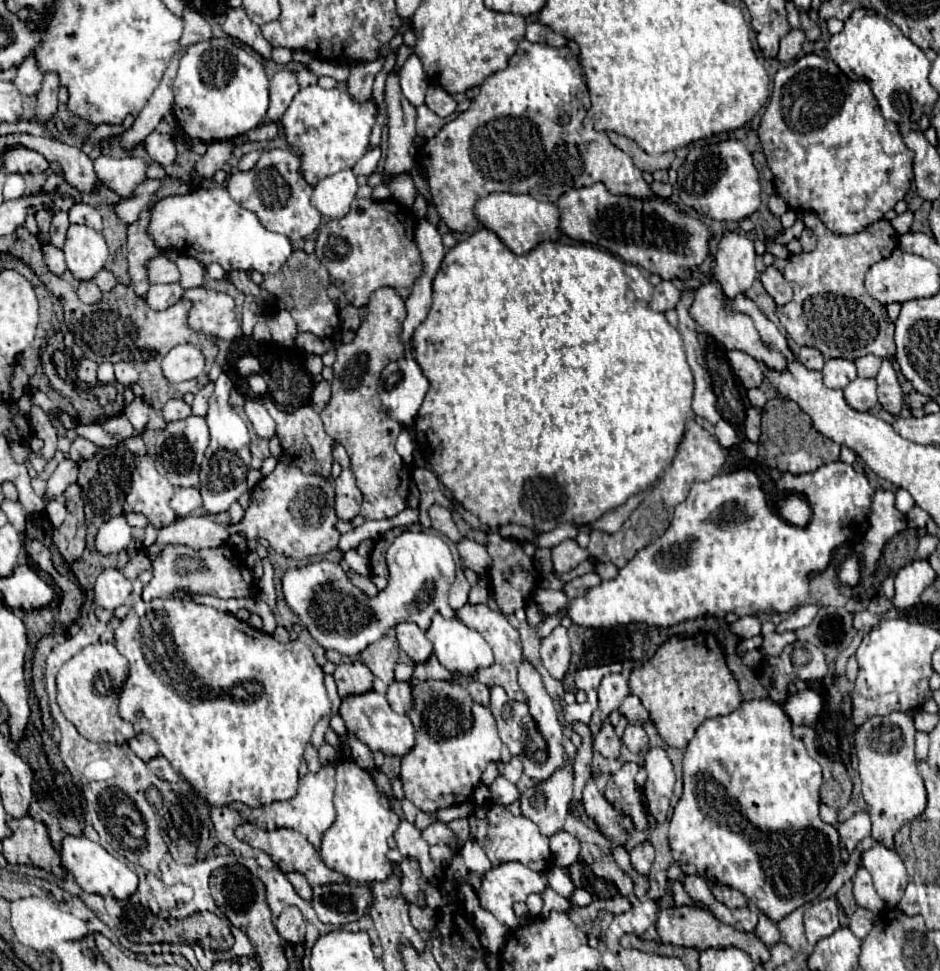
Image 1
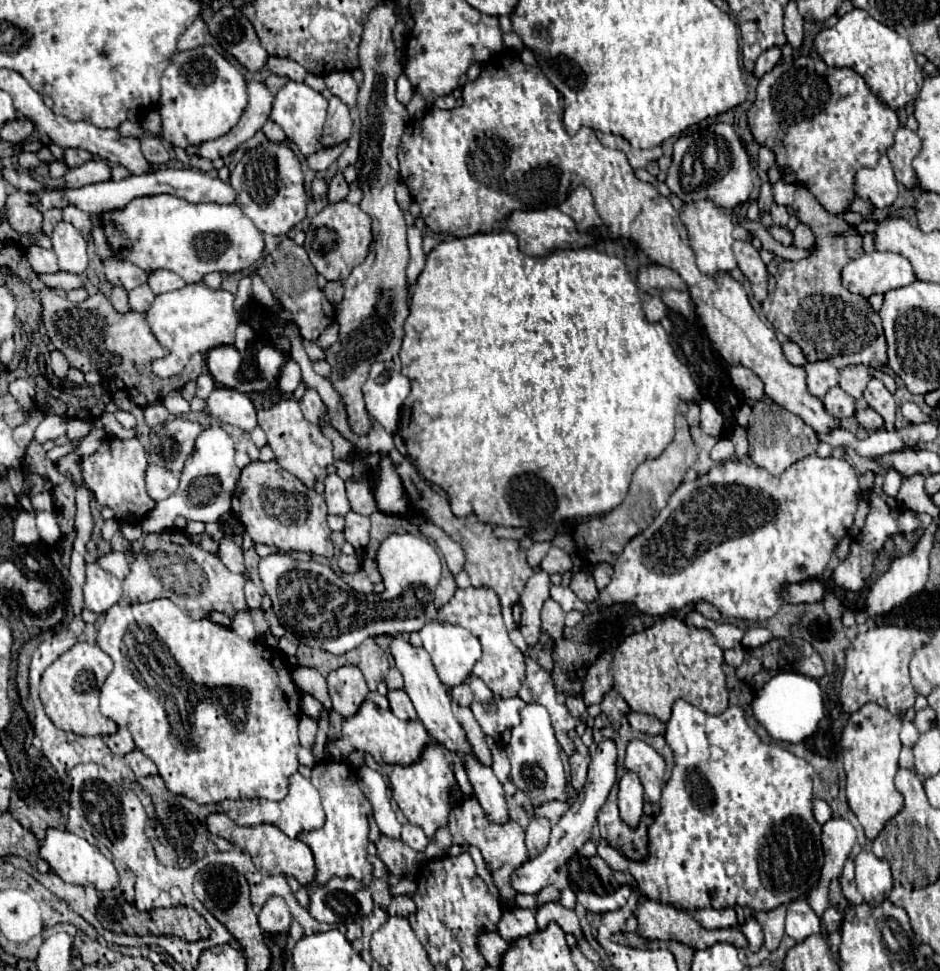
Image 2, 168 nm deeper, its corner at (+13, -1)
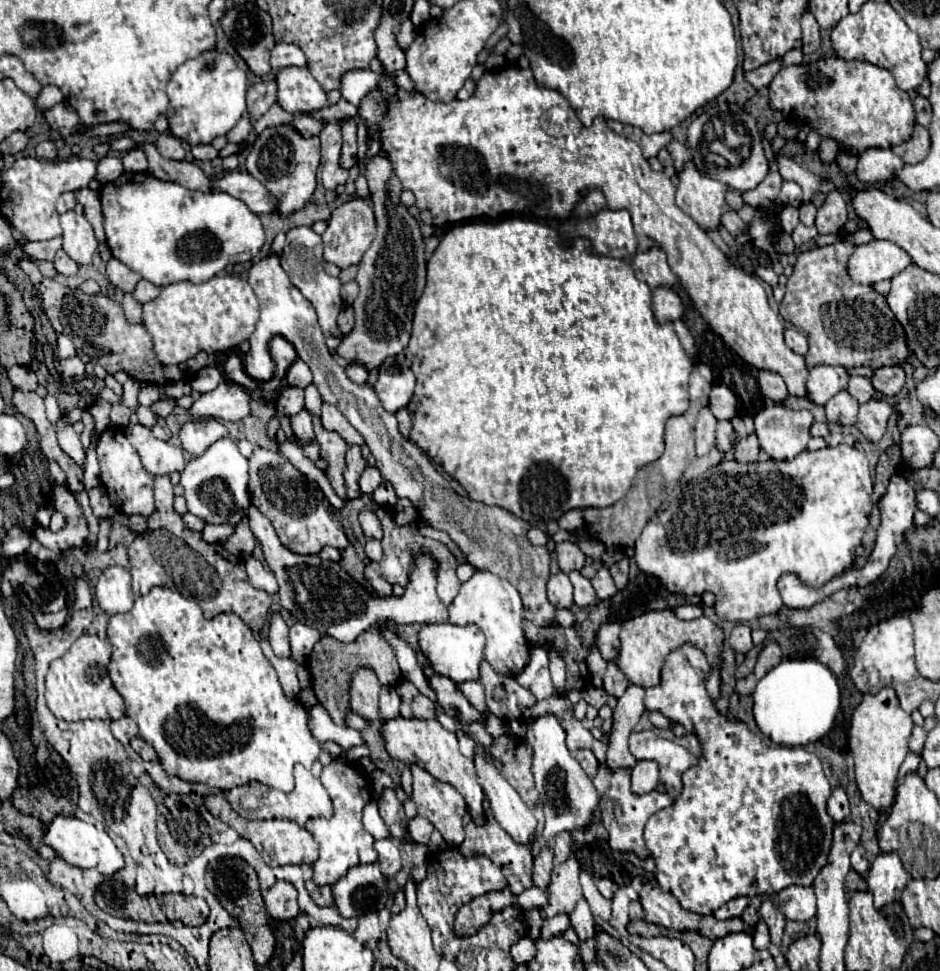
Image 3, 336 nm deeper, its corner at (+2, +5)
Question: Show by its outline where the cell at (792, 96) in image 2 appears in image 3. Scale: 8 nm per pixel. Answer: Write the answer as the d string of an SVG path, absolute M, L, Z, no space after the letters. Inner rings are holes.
M826 57L814 63L788 65L772 79L770 107L786 121L810 125L820 137L834 139L842 151L862 155L866 149L892 149L904 143L914 129L914 107L910 97L894 83L892 73L866 61L844 61Z

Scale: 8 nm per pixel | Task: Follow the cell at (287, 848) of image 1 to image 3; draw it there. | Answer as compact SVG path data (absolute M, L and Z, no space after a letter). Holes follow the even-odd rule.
M208 795L206 797L206 807L208 811L222 819L224 823L228 823L232 829L236 829L240 833L240 837L248 839L256 849L258 853L262 855L262 859L266 861L266 865L272 865L272 867L278 867L278 865L314 865L316 863L316 857L318 857L318 845L314 841L314 837L298 827L294 821L280 821L280 819L270 819L270 821L248 821L244 817L240 817L226 801L224 795Z

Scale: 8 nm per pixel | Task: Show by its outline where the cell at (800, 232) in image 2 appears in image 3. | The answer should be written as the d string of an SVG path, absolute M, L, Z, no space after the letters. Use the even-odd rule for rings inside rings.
M830 191L826 203L816 213L816 229L820 235L836 233L848 219L848 205L840 191Z

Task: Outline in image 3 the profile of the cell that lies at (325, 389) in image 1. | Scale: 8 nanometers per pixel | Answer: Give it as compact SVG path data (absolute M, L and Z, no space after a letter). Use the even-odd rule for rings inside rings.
M324 403L324 405L322 405L320 419L322 419L322 425L324 425L328 431L336 431L348 445L364 445L362 435L348 423L348 419L346 419L334 405Z

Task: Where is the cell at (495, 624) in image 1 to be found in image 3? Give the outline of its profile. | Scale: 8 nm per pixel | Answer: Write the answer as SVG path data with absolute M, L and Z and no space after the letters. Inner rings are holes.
M476 571L472 579L462 583L460 593L448 605L448 621L456 625L474 623L486 635L484 659L504 677L516 677L530 661L530 645L522 629L522 601L514 585L488 571Z

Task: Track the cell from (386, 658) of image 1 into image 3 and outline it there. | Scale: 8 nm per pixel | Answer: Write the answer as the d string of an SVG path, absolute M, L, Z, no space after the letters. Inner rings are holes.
M370 629L368 633L362 633L356 641L352 641L348 645L344 645L340 641L332 641L332 637L322 637L314 645L314 651L310 653L306 663L308 663L310 677L312 677L312 689L336 725L344 725L346 713L351 712L348 707L348 681L350 681L350 675L356 671L356 667L372 669L378 675L380 683L386 687L394 687L402 679L402 671L398 667L396 653L390 647L390 643L380 635L378 629Z

